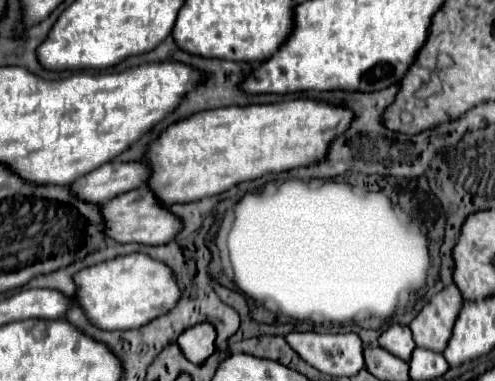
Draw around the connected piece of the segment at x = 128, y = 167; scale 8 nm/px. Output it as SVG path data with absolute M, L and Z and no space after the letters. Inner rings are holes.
M107 162L95 172L81 176L79 180L71 182L75 198L83 198L89 204L105 204L107 200L135 190L147 182L149 172L143 162Z

